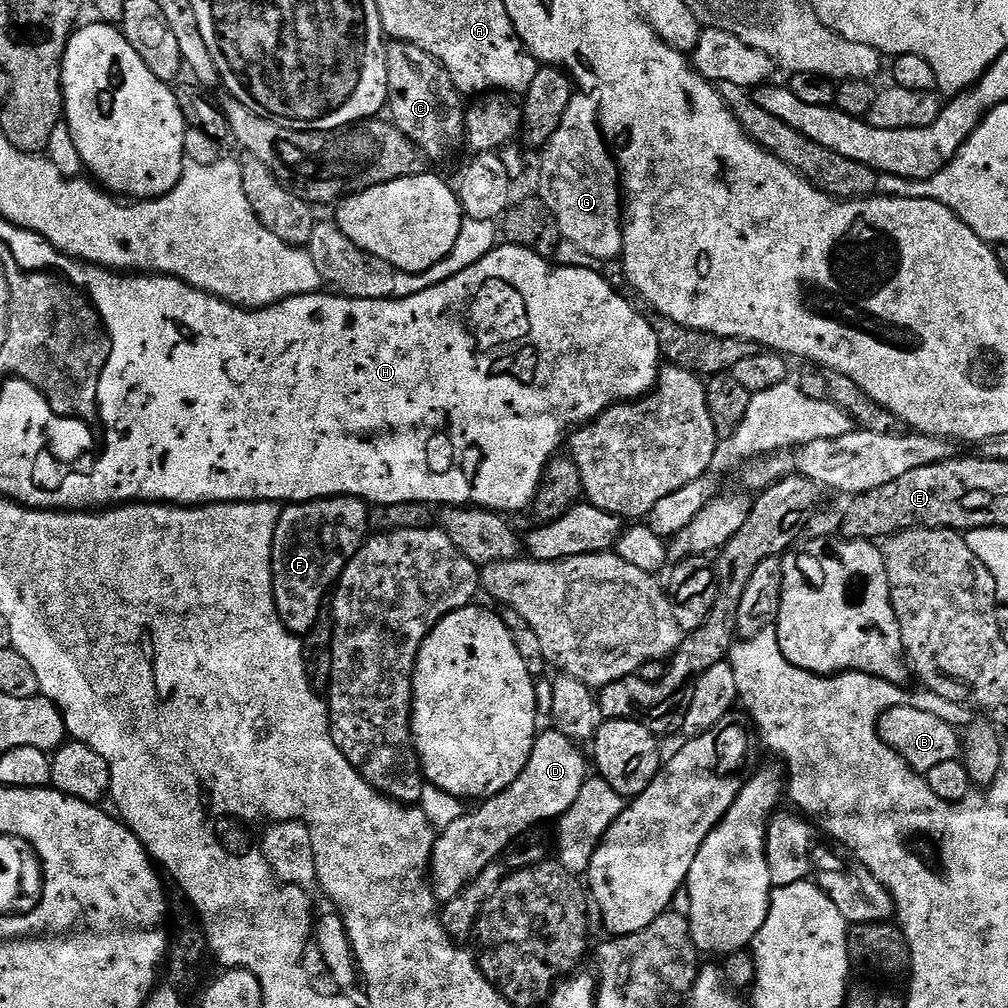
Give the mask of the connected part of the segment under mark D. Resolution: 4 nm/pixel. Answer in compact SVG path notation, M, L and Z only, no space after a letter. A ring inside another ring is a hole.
M555 730L541 731L536 737L534 750L530 754L522 774L518 774L518 778L509 788L502 790L502 794L491 796L479 806L473 807L476 808L473 812L472 809L465 811L464 816L458 818L458 822L453 822L452 825L443 828L432 847L430 861L430 883L437 901L447 902L450 898L462 894L462 890L466 886L470 886L470 882L474 882L474 878L478 878L478 874L482 874L482 870L486 870L486 866L497 863L507 853L512 842L517 840L523 832L547 825L547 820L559 821L560 817L566 814L566 810L570 810L570 806L574 806L584 781L590 776L589 761L588 764L584 761L580 748L581 745L577 741L566 738L566 734Z

